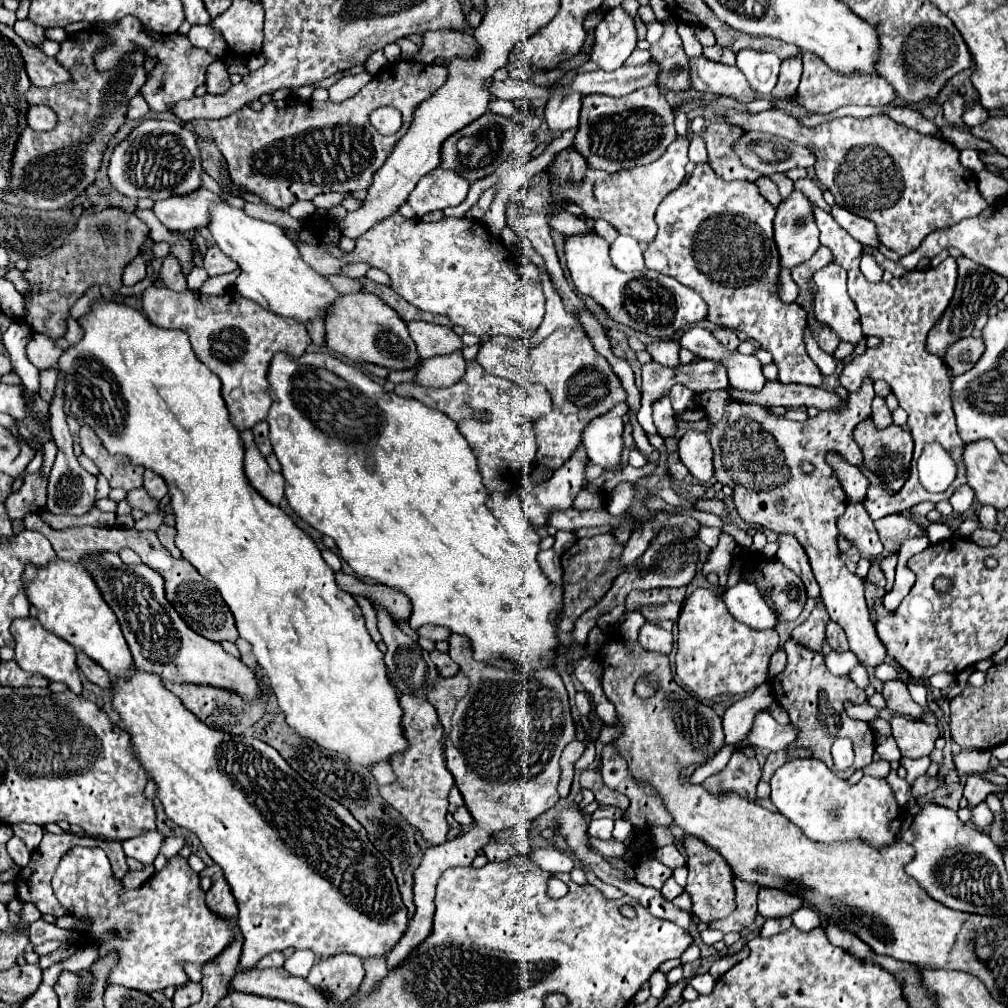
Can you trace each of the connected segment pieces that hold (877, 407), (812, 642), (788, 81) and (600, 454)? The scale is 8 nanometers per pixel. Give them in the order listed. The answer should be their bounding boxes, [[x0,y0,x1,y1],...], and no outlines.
[[872,397,892,429],[792,607,828,653],[772,51,804,99],[582,401,628,469]]

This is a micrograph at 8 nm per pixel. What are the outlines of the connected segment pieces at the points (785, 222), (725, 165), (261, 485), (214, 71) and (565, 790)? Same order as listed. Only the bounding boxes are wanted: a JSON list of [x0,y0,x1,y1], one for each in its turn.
[[774,191,820,269],[706,123,760,181],[240,431,284,505],[206,61,232,93],[558,741,584,797]]

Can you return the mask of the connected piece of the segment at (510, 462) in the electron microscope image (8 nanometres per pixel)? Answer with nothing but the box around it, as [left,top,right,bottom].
[394,361,552,493]

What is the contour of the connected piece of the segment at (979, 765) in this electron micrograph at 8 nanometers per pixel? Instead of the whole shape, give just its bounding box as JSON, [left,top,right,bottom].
[954,749,1006,775]

